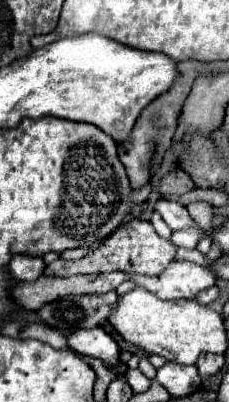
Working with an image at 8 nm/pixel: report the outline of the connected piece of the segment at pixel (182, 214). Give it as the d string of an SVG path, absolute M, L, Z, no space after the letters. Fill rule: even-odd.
M162 200L156 204L156 210L162 214L164 222L172 228L172 230L182 230L182 228L198 228L204 236L208 236L206 230L202 230L188 214L188 210L178 204L178 202L170 202L170 200Z

